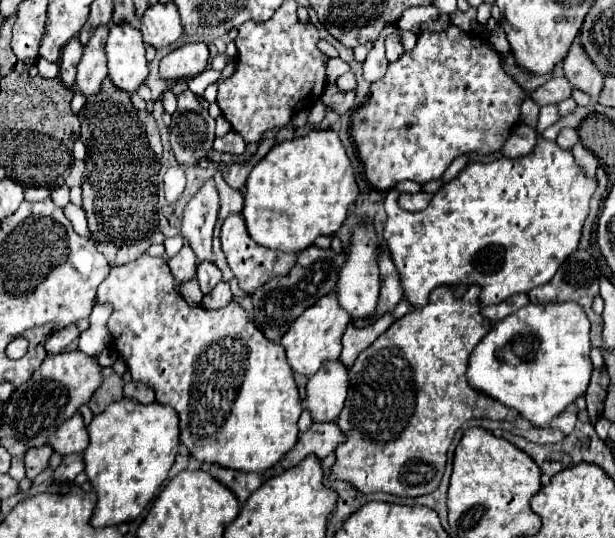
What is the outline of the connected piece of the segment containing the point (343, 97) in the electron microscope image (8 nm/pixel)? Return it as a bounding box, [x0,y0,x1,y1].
[319,84,355,114]

